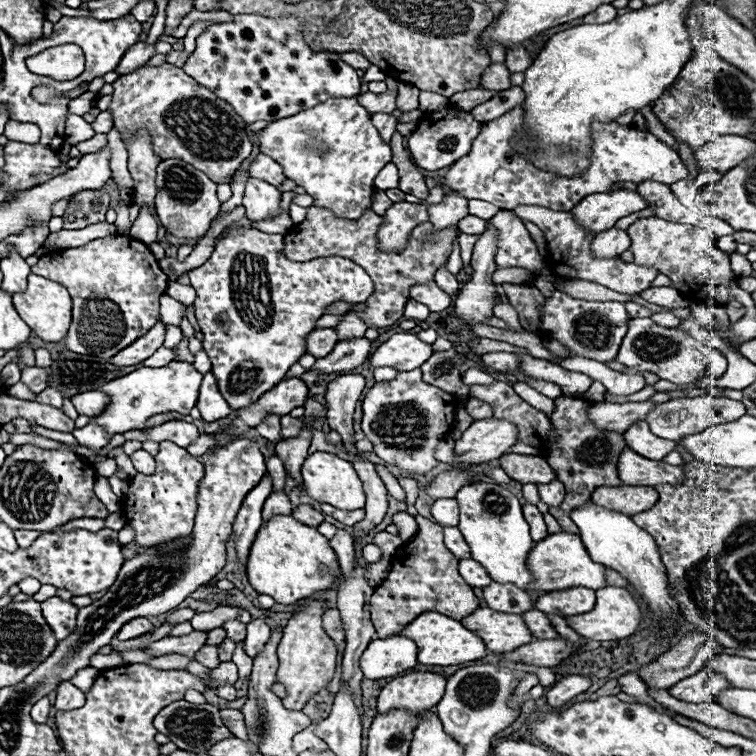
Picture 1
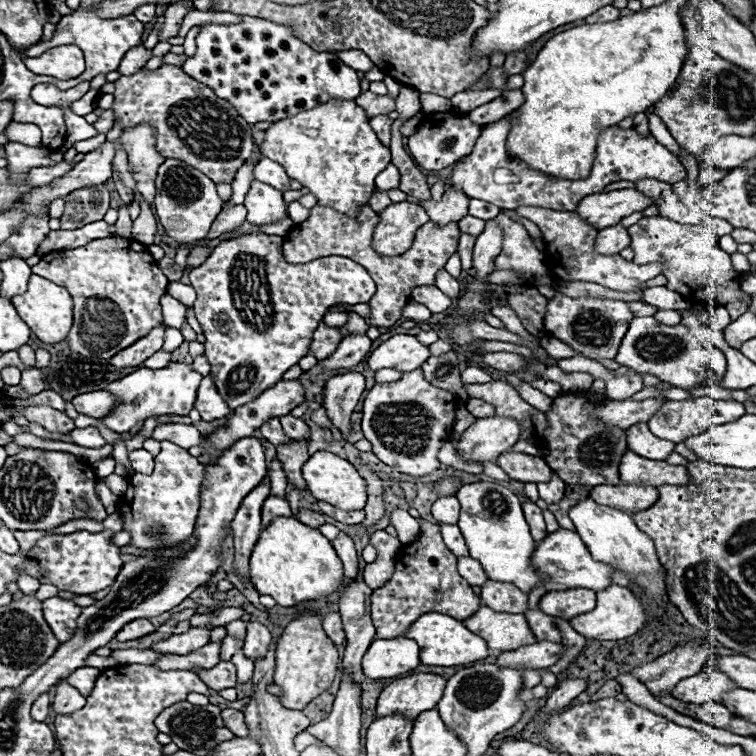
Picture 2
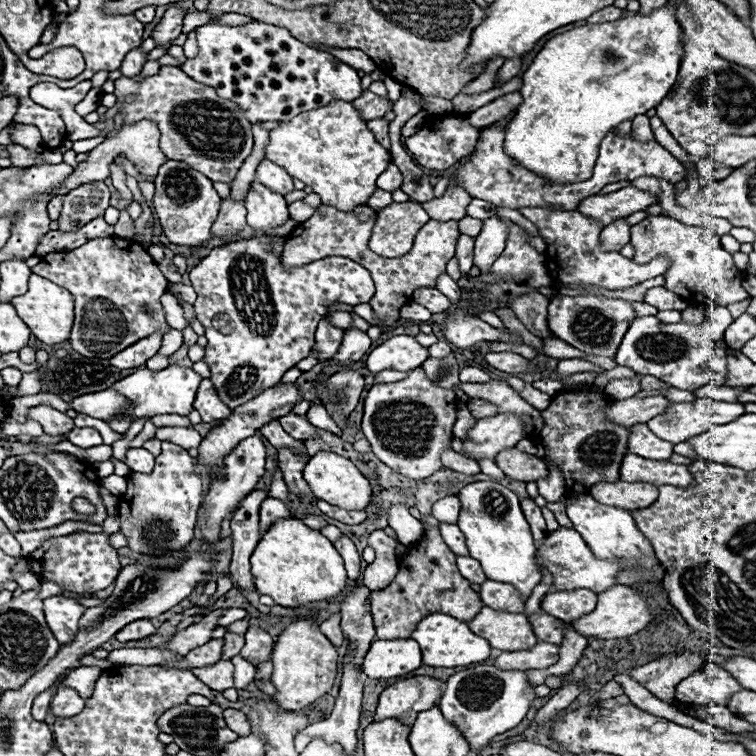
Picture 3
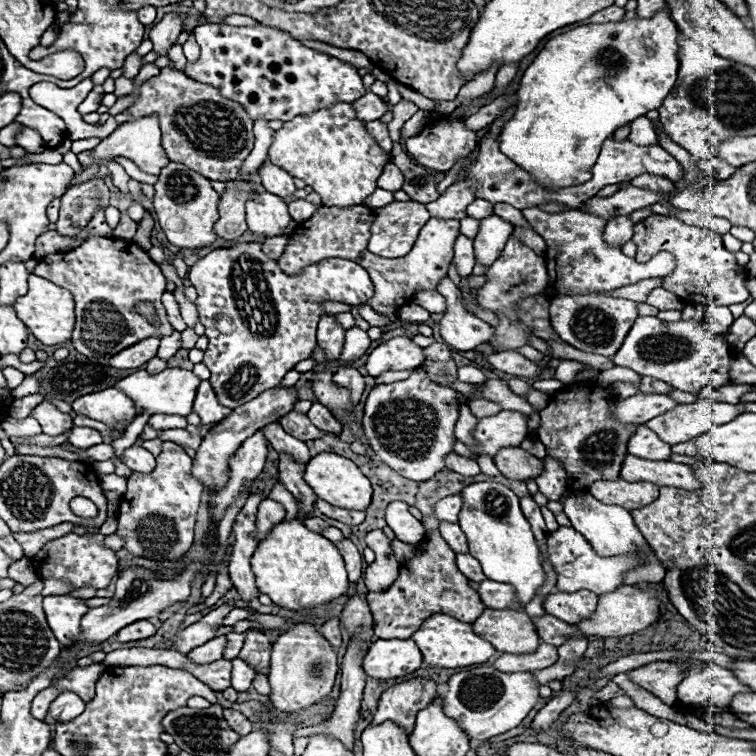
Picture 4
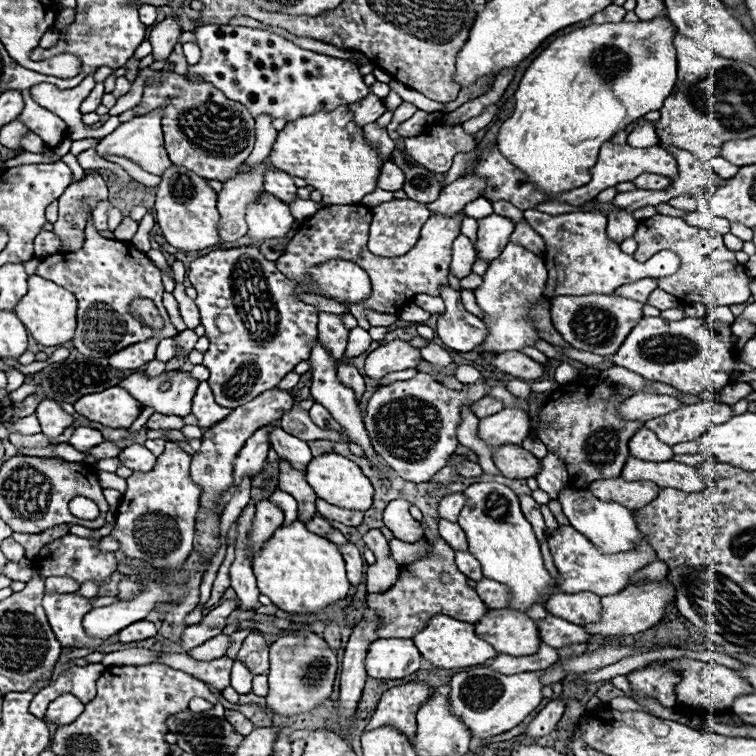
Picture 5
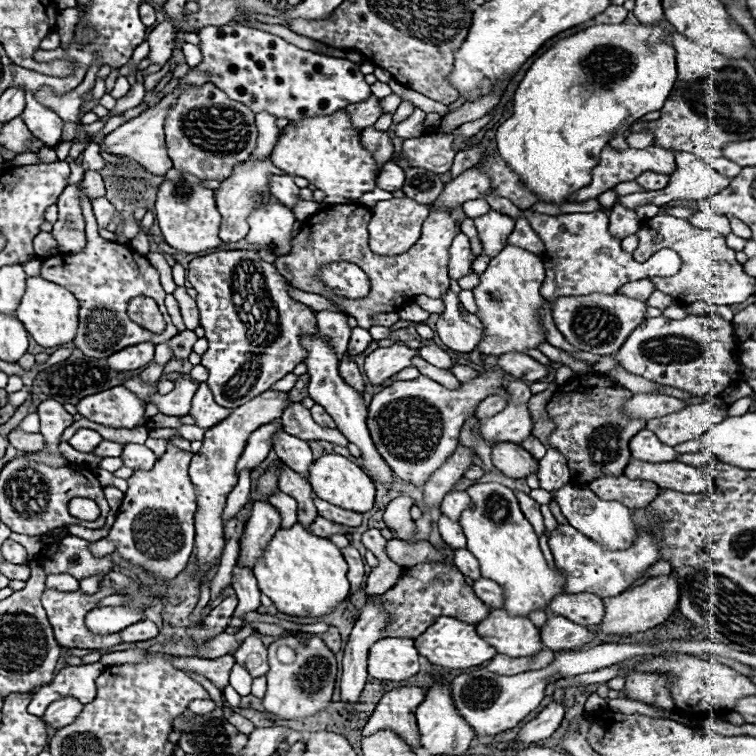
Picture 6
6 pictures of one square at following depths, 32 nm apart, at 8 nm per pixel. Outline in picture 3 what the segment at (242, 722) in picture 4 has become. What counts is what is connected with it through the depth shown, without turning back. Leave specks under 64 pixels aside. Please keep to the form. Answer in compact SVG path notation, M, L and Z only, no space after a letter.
M232 708L224 710L224 720L226 720L228 728L230 728L232 732L236 732L238 736L250 734L250 724L246 722L246 716L244 716L240 710L232 710Z

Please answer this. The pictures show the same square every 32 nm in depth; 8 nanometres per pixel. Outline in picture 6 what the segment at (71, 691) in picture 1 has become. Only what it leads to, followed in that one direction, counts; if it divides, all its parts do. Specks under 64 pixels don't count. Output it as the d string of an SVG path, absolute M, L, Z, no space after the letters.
M66 696L66 698L60 698L60 700L52 702L50 708L46 708L42 720L48 726L52 726L52 728L58 730L58 728L64 728L66 724L70 724L78 716L78 712L82 712L82 708L84 706L76 698Z

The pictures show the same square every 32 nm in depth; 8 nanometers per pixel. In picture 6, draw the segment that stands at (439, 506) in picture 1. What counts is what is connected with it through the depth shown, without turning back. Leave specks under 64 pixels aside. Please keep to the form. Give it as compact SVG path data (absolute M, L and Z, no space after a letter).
M450 492L450 496L446 496L442 500L440 512L442 516L450 518L450 520L458 520L458 516L462 514L462 510L470 504L470 498L466 492Z

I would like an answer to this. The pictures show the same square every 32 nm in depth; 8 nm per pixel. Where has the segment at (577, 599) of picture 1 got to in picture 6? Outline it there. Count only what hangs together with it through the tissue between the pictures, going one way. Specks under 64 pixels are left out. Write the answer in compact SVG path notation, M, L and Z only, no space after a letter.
M580 592L580 594L560 594L550 600L548 610L556 616L564 616L574 624L594 626L602 622L604 606L596 594Z

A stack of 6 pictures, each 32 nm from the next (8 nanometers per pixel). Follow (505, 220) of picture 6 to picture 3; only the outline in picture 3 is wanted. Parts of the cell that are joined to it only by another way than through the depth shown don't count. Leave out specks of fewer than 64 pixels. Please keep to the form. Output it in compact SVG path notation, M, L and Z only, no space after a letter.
M498 218L484 220L482 232L476 236L474 246L474 266L480 268L480 276L488 274L494 260L502 254L506 242L506 226Z

